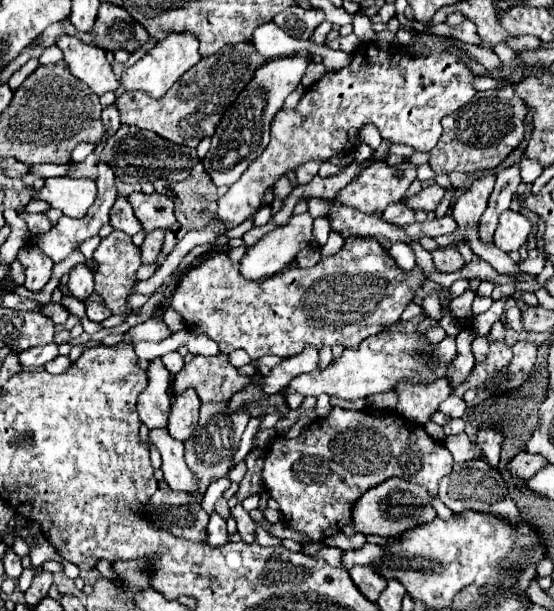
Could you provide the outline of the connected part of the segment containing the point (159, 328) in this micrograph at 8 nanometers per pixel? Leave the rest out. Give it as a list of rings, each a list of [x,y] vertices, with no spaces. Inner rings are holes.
[[[154,314],[146,322],[134,326],[132,330],[128,330],[126,336],[124,336],[124,340],[130,340],[130,342],[140,342],[140,340],[158,342],[158,340],[166,340],[170,334],[172,334],[172,330],[164,324],[162,316],[160,314]]]

